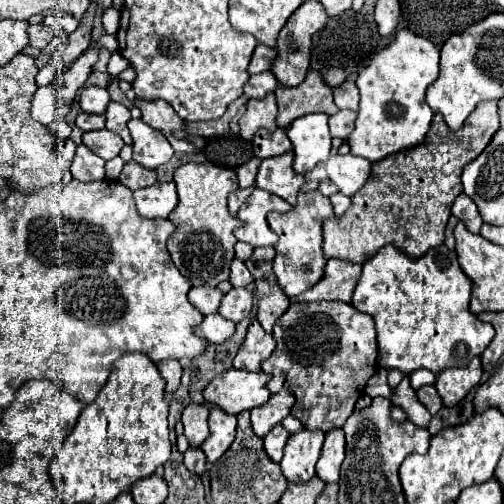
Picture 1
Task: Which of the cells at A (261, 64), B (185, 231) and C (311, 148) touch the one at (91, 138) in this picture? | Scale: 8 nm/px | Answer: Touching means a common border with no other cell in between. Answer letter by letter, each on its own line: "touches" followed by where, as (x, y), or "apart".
A: apart
B: apart
C: apart

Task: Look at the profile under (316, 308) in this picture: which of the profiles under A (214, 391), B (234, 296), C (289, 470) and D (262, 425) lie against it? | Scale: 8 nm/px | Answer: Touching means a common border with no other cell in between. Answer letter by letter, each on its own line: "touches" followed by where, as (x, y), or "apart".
A: touches (267, 381)
B: apart
C: touches (315, 428)
D: touches (290, 391)

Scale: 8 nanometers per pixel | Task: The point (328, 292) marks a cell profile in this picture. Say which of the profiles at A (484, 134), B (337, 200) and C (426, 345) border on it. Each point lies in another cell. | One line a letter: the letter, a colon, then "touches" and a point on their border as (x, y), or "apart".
A: touches (345, 259)
B: apart
C: touches (357, 283)

